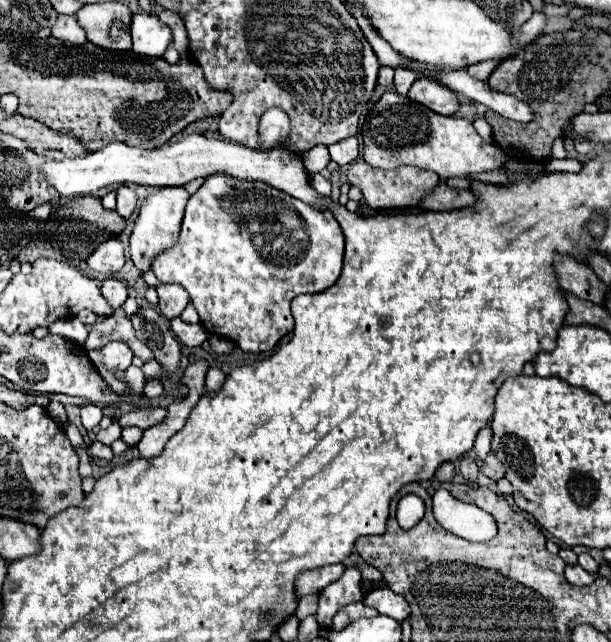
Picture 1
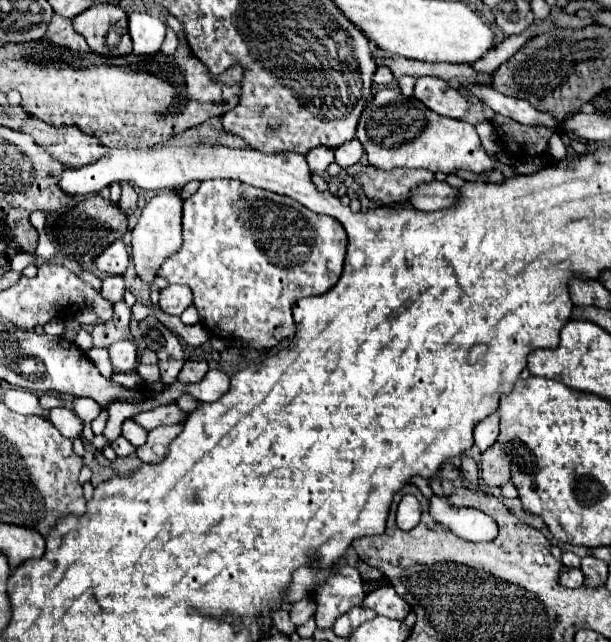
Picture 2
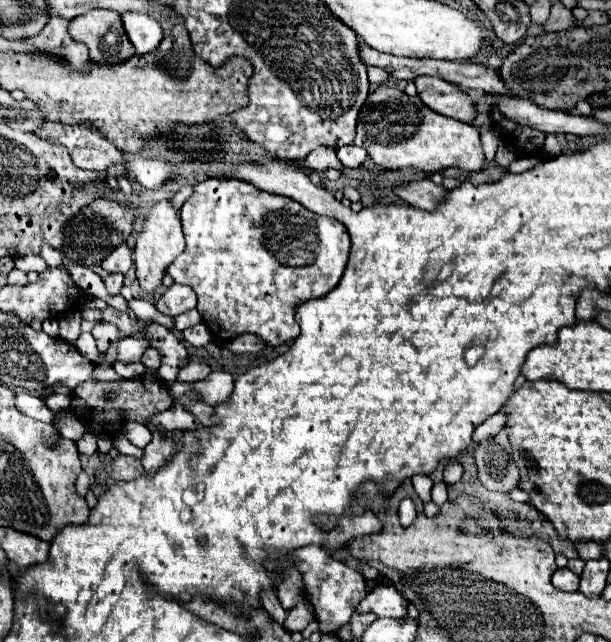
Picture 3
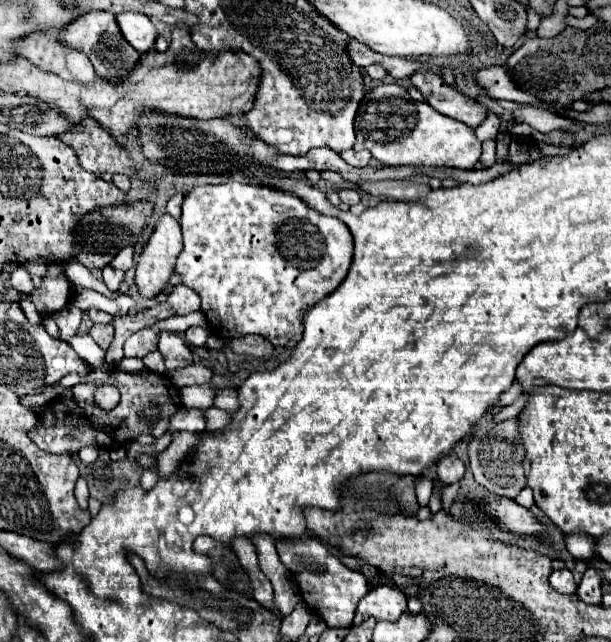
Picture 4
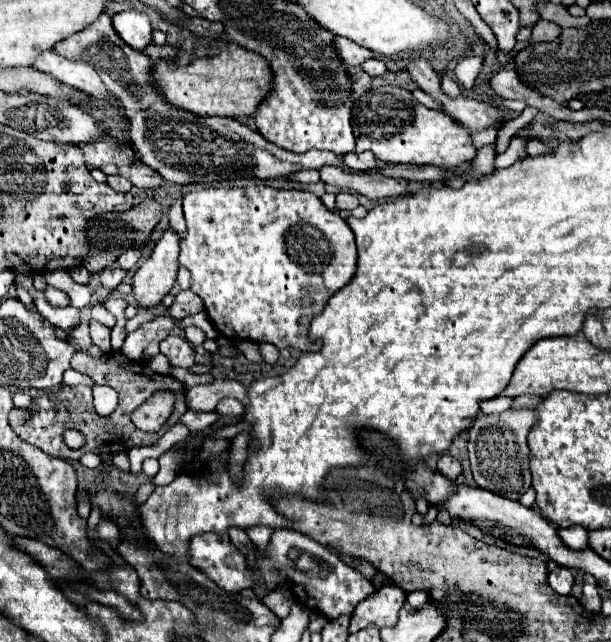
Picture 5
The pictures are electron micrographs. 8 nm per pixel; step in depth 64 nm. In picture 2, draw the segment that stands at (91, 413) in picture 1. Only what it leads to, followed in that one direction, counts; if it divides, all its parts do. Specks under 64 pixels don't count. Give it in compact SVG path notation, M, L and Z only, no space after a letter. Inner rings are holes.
M75 397L73 400L73 410L80 416L84 423L82 432L83 439L90 444L93 444L94 433L91 429L91 423L100 414L102 407L100 407L94 400L86 397Z

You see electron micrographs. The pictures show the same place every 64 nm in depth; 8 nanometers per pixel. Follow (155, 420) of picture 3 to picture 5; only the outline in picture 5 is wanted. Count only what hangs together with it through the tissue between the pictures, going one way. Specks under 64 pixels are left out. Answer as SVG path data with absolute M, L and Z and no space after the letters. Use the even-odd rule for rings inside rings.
M186 410L180 418L180 424L184 424L190 432L202 432L208 426L212 426L216 420L216 412L198 412L198 410Z

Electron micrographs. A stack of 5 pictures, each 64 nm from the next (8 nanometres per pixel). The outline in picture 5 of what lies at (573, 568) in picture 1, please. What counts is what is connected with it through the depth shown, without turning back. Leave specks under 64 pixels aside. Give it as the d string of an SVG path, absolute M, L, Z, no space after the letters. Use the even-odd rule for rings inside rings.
M560 568L560 570L556 570L556 572L550 572L550 574L548 574L548 584L550 584L558 594L570 594L572 584L574 584L572 572L570 572L568 568Z

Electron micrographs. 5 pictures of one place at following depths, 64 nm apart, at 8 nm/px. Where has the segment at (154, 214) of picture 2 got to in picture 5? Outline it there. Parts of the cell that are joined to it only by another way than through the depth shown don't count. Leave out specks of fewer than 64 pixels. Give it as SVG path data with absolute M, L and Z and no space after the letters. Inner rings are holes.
M166 228L154 244L148 260L134 274L134 298L144 306L156 306L176 282L180 238L174 228Z

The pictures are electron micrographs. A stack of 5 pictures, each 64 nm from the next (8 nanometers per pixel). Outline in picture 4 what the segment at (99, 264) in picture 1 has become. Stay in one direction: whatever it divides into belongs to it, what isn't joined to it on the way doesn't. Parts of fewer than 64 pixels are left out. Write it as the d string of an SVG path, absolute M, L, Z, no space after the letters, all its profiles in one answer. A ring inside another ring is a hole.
M124 246L110 262L110 268L118 268L118 270L128 270L134 264L134 248L132 246Z

